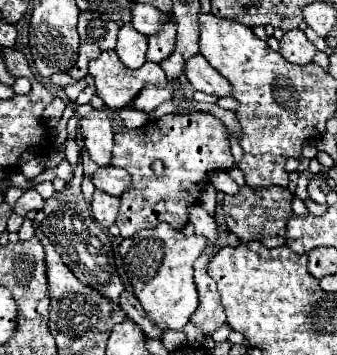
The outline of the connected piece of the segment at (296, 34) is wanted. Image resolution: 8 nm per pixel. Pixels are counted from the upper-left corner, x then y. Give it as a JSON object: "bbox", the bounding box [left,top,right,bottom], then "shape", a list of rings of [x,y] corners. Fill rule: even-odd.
{"bbox":[280,28,318,66],"shape":[[[300,28],[284,32],[280,40],[280,54],[292,64],[300,64],[300,66],[312,64],[316,52],[318,52],[316,46],[306,38],[306,34]]]}

